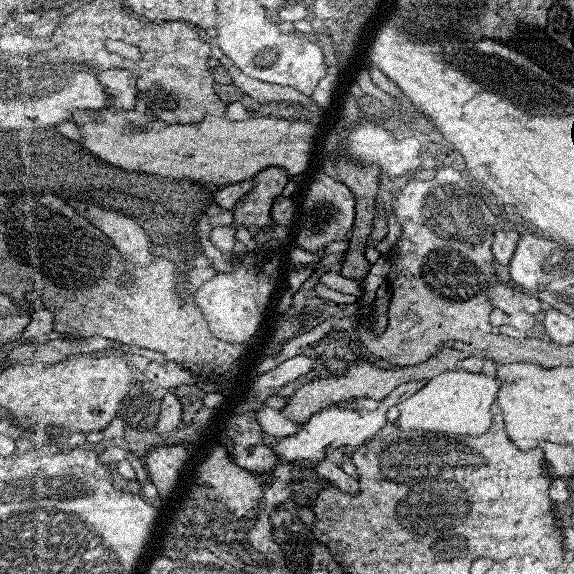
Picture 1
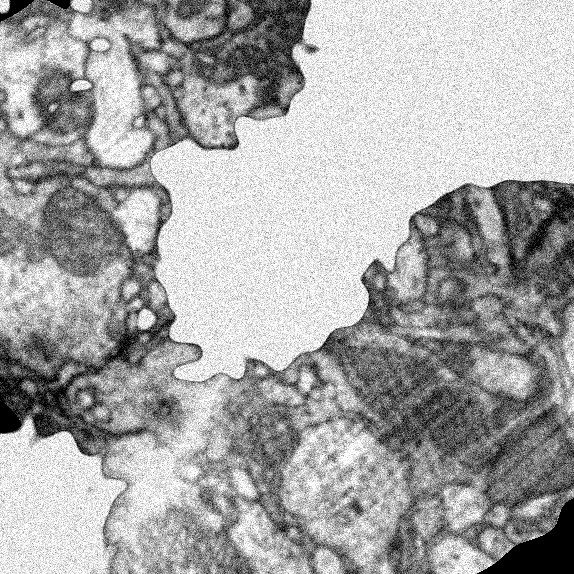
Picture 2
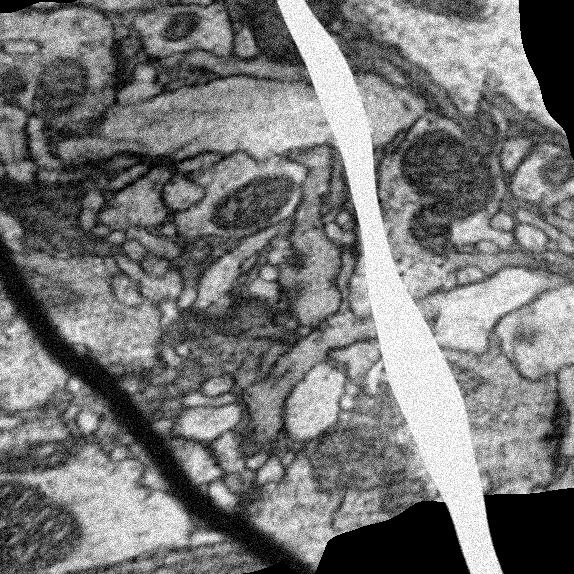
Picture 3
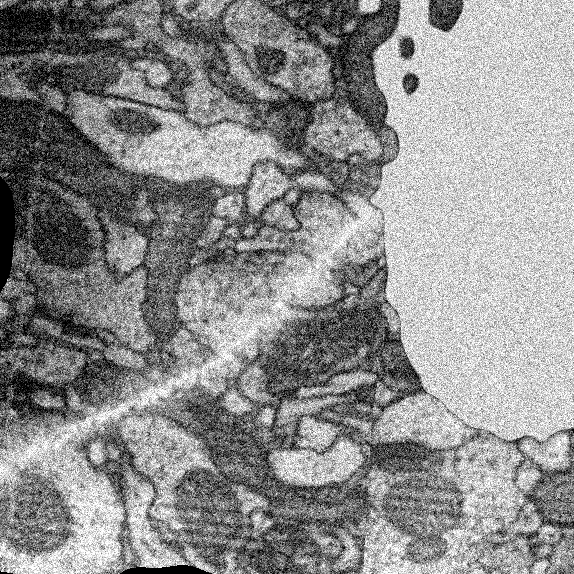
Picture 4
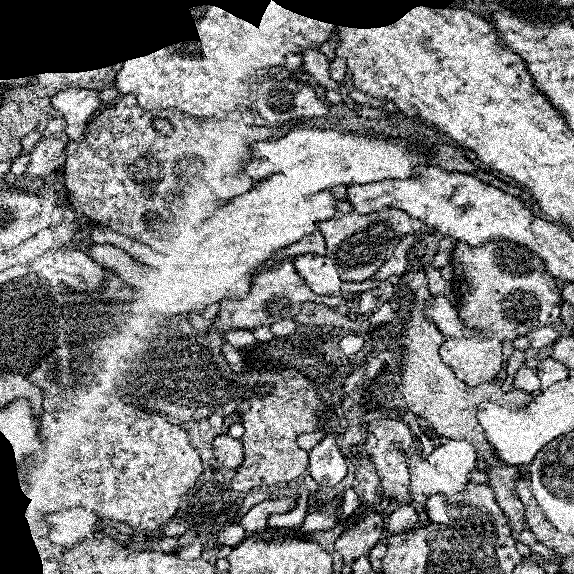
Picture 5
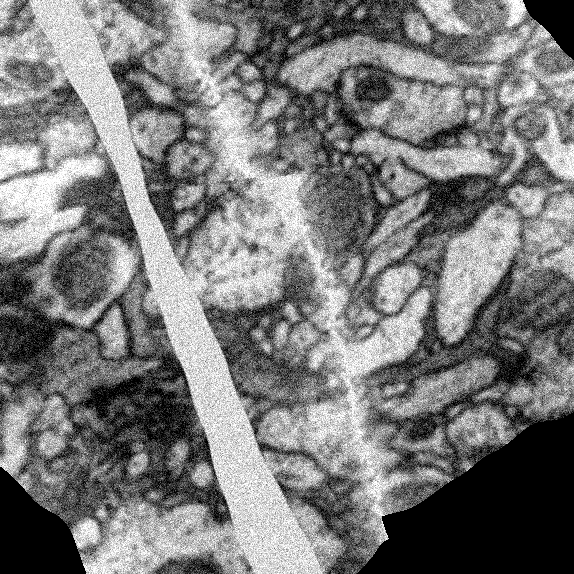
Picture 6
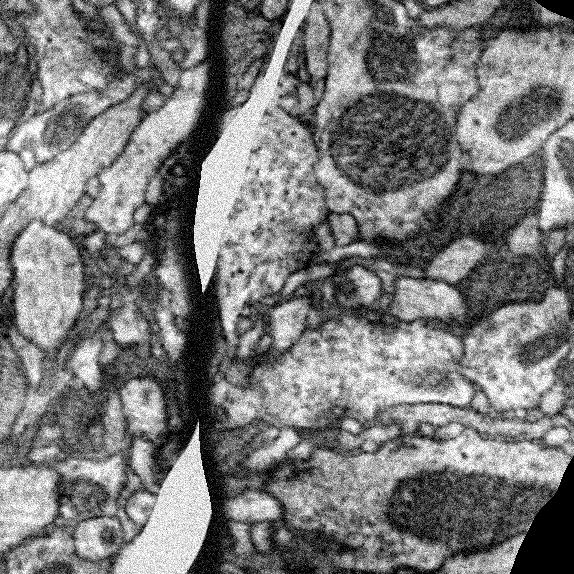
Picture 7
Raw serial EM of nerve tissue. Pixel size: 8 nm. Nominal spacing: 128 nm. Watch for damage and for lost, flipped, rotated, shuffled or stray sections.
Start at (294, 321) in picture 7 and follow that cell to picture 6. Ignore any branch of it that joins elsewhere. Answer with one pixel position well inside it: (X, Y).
(319, 67)

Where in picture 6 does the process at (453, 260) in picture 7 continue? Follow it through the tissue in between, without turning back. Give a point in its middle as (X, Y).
(20, 157)

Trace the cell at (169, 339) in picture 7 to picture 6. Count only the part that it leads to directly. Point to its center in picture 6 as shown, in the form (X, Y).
(384, 195)

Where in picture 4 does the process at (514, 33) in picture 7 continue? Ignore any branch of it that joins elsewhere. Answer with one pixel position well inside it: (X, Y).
(143, 140)

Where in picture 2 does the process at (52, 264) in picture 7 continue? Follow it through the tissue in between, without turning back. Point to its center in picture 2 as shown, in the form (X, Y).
(118, 137)

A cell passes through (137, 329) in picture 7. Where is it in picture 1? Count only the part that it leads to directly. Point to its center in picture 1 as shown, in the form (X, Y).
(272, 423)

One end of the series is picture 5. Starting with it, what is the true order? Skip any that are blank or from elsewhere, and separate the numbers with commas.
5, 2, 3, 1, 4, 6, 7

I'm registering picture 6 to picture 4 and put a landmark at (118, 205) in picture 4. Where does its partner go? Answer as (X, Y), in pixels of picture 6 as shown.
(69, 275)

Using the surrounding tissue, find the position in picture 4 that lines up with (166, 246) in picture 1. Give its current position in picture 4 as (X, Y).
(159, 242)

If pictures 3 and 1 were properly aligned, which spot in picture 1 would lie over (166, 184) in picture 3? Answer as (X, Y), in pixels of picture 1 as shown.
(274, 202)

